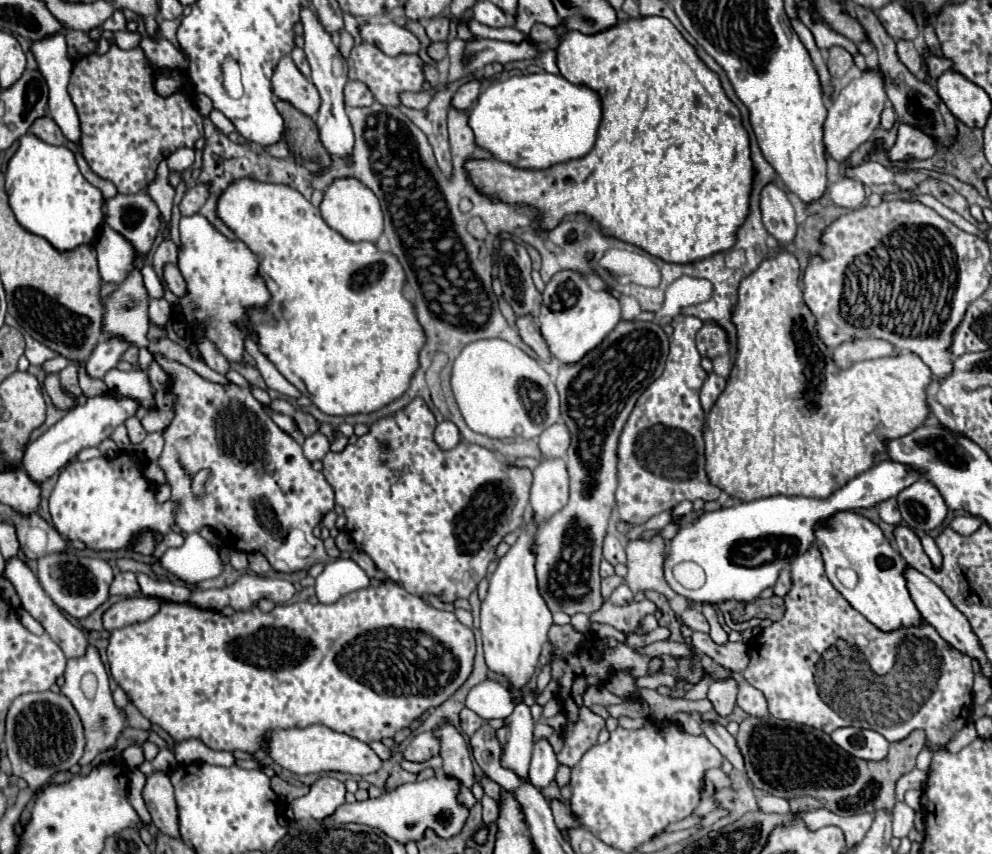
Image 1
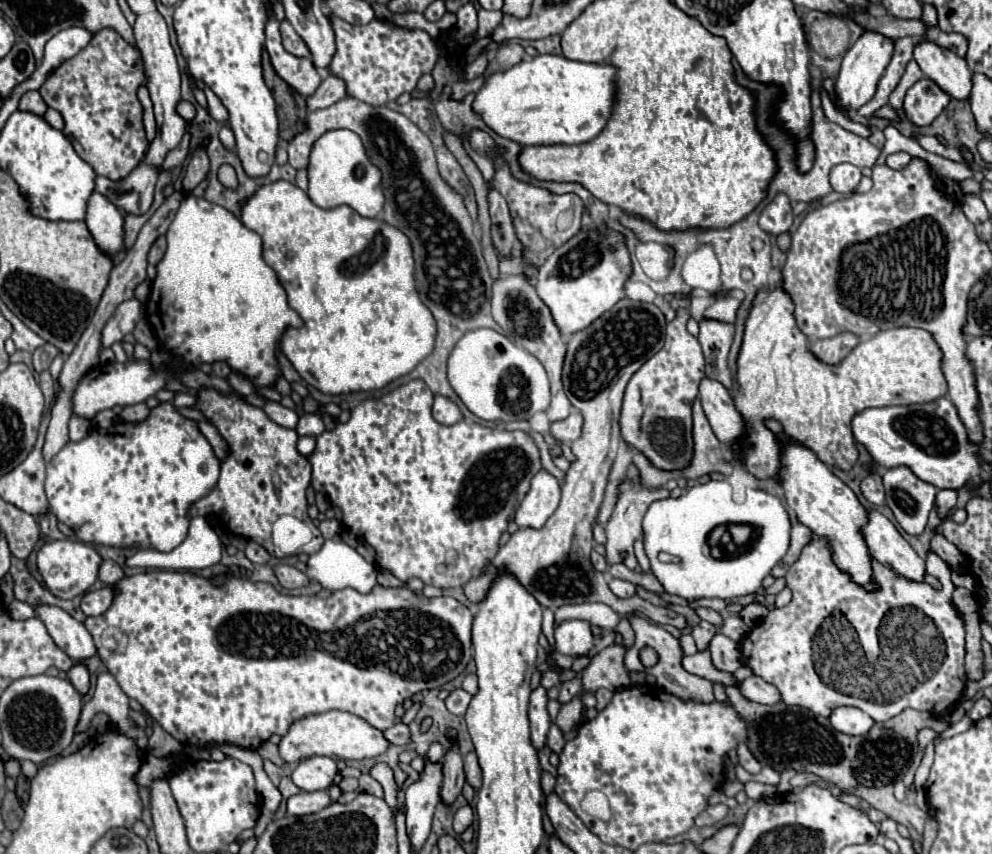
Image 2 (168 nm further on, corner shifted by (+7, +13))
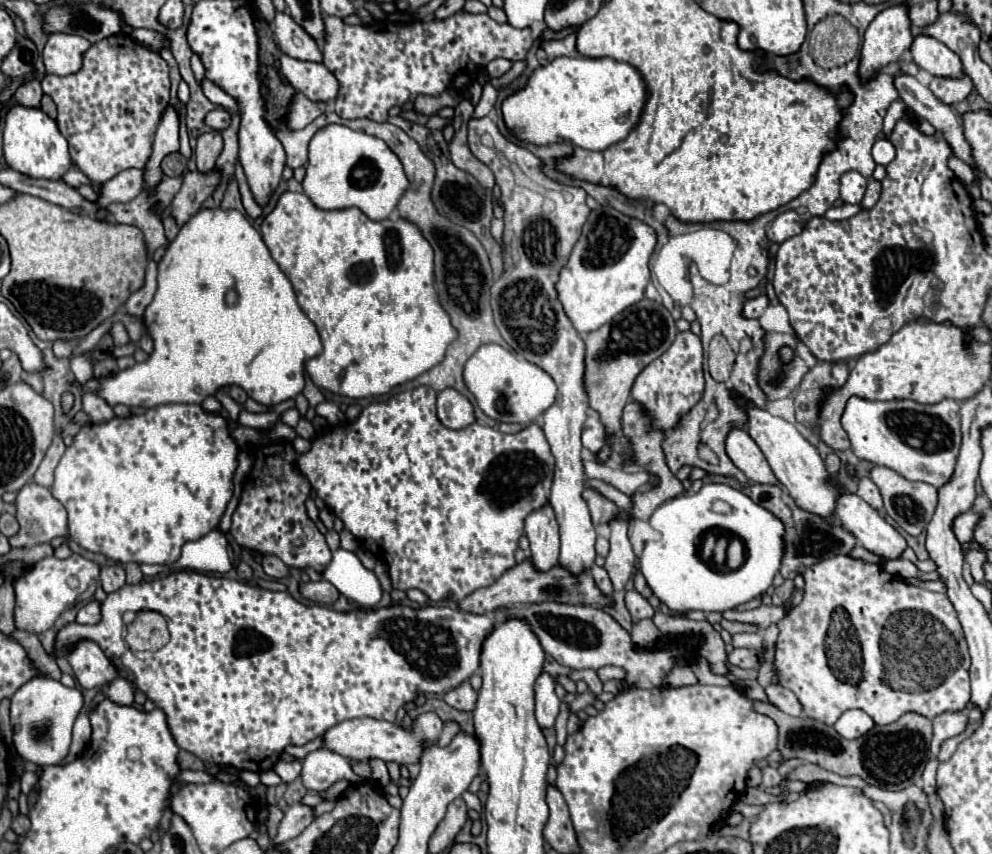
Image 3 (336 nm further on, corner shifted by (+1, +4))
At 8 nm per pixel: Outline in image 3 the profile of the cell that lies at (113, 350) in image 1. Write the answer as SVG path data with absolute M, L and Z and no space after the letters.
M149 260L147 264L147 274L145 274L145 284L133 292L125 304L125 310L129 314L135 314L137 318L143 316L143 308L153 300L153 294L155 294L155 288L157 288L157 262Z

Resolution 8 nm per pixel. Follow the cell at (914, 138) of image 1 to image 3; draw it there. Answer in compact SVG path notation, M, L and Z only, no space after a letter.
M967 74L961 78L945 78L945 76L935 76L929 84L931 92L943 102L943 104L955 104L967 98L967 94L973 90L973 82Z

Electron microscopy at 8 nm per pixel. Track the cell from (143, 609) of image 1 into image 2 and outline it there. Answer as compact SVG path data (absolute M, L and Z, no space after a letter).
M103 587L99 591L85 593L85 597L81 599L81 609L85 615L103 615L111 607L115 595L117 595L115 587Z

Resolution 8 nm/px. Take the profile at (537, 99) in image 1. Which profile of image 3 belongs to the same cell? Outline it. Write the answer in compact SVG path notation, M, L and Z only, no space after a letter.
M561 56L537 68L527 86L503 102L503 118L523 142L545 146L569 140L585 150L605 150L623 140L639 124L647 96L643 76L627 62Z

